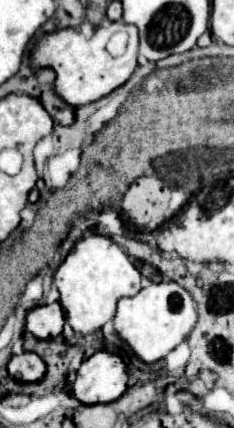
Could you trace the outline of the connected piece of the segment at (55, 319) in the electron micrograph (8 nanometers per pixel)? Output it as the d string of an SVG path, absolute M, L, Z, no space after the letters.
M59 302L37 306L27 314L27 330L41 340L59 336L63 330L63 324L65 324L65 314Z

